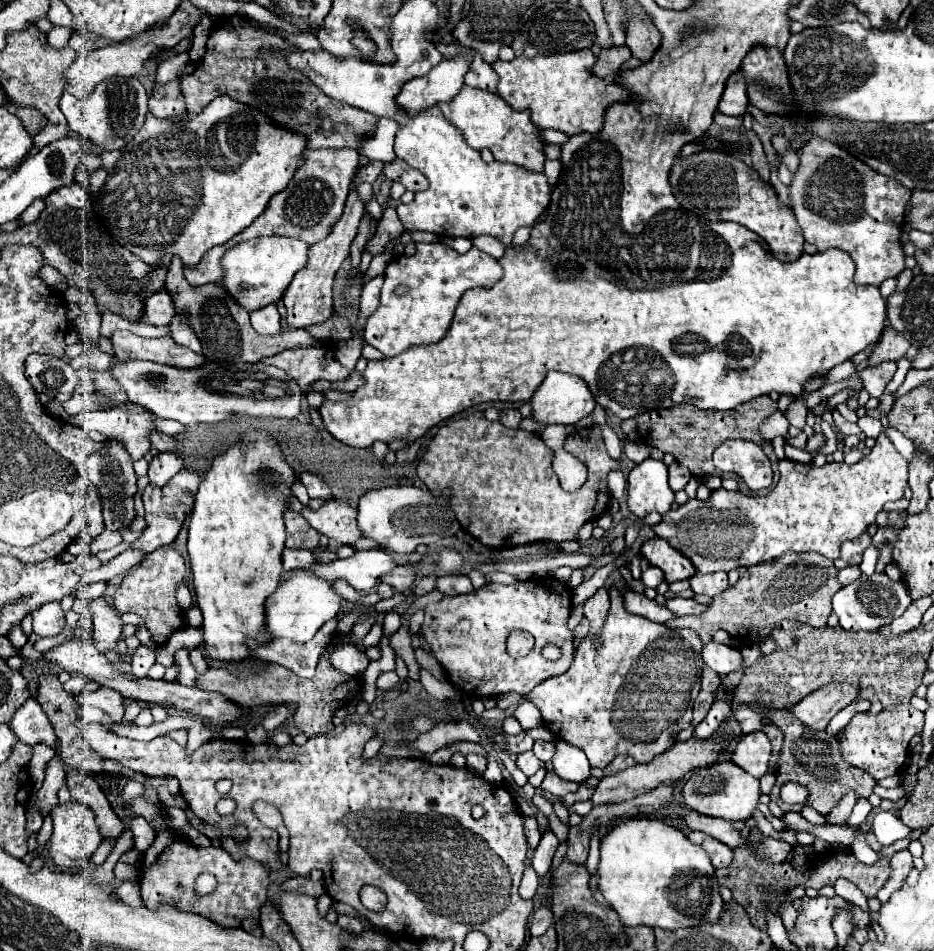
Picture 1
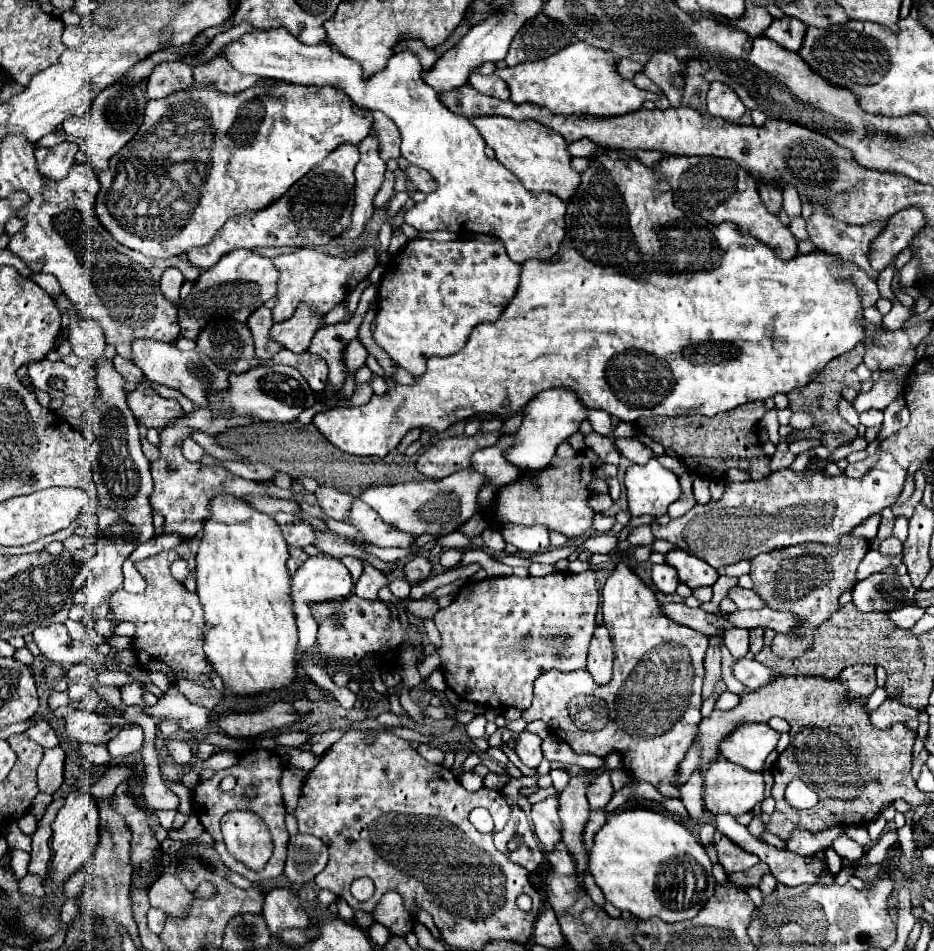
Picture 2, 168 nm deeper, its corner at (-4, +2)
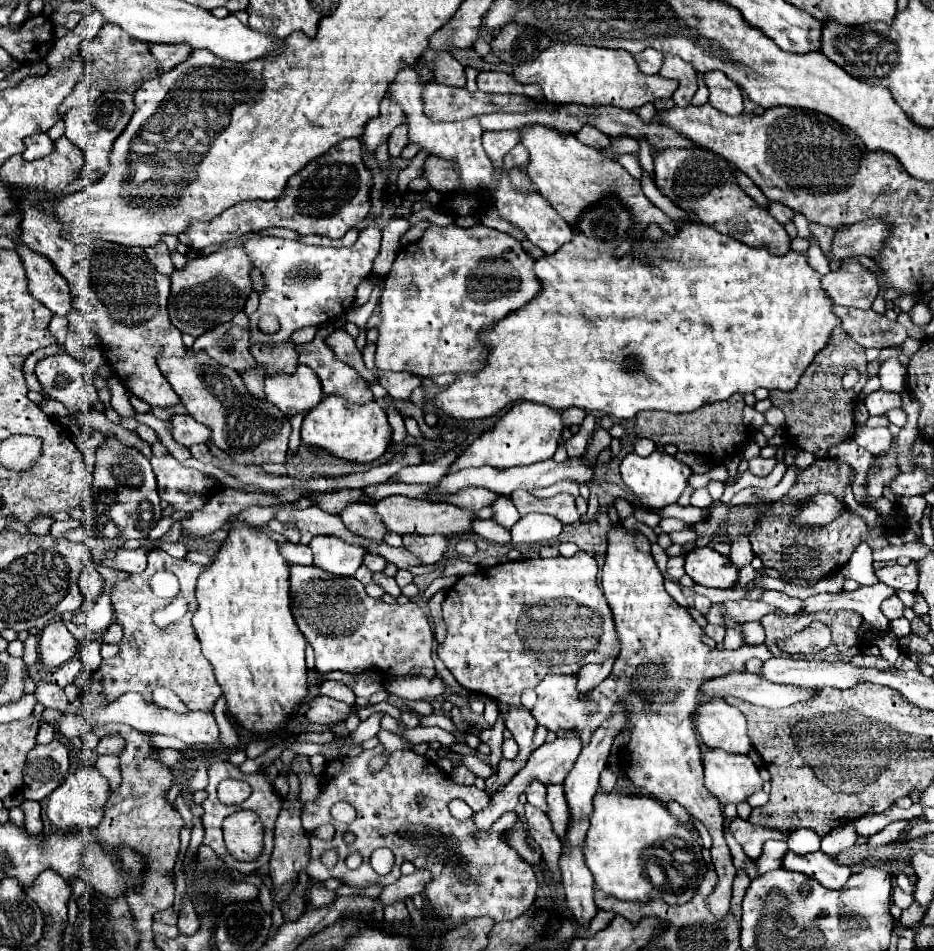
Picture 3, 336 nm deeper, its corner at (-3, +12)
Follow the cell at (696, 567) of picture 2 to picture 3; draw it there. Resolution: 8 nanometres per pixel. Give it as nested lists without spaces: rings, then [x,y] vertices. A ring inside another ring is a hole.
[[[697,548],[685,556],[685,572],[701,586],[709,588],[733,588],[737,584],[739,570],[731,564],[729,556],[719,554],[713,548]]]

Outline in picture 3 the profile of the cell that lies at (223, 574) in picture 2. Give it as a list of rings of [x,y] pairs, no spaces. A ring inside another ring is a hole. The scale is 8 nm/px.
[[[235,522],[213,564],[207,566],[197,580],[197,604],[199,608],[193,616],[193,626],[203,646],[203,654],[211,662],[215,678],[223,690],[229,714],[247,732],[269,734],[283,730],[295,710],[307,702],[309,684],[305,638],[289,608],[289,564],[281,556],[277,542],[243,522]]]

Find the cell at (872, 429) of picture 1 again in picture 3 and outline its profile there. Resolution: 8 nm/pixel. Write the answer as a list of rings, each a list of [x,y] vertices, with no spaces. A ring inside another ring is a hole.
[[[877,390],[877,392],[871,392],[865,398],[865,406],[867,406],[867,410],[869,410],[871,416],[883,416],[885,412],[901,406],[901,396],[895,394],[895,392]]]

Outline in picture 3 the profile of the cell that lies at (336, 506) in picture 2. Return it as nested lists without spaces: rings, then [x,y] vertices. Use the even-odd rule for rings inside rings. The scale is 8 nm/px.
[[[349,504],[341,512],[341,520],[351,532],[357,532],[359,536],[377,544],[381,544],[385,534],[389,532],[381,516],[377,516],[377,512],[373,512],[373,506],[369,504]]]

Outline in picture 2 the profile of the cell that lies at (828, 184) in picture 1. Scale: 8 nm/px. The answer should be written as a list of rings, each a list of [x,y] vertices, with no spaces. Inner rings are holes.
[[[814,202],[812,204],[812,216],[806,220],[806,230],[808,230],[808,236],[810,240],[814,242],[814,246],[822,252],[832,252],[832,254],[840,254],[846,262],[852,262],[856,264],[860,270],[864,270],[870,278],[878,278],[878,270],[874,270],[870,266],[870,246],[872,242],[882,234],[886,226],[886,220],[874,220],[874,222],[868,222],[868,224],[862,224],[862,226],[856,226],[856,224],[846,224],[846,222],[838,222],[830,210],[820,204],[820,202]]]

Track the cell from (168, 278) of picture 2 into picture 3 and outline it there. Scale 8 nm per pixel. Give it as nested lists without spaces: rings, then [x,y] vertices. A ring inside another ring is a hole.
[[[157,242],[155,246],[149,246],[143,250],[145,256],[151,260],[151,264],[155,264],[157,272],[165,274],[165,276],[171,276],[171,272],[175,270],[173,264],[171,264],[171,258],[169,258],[169,250],[163,242]]]

